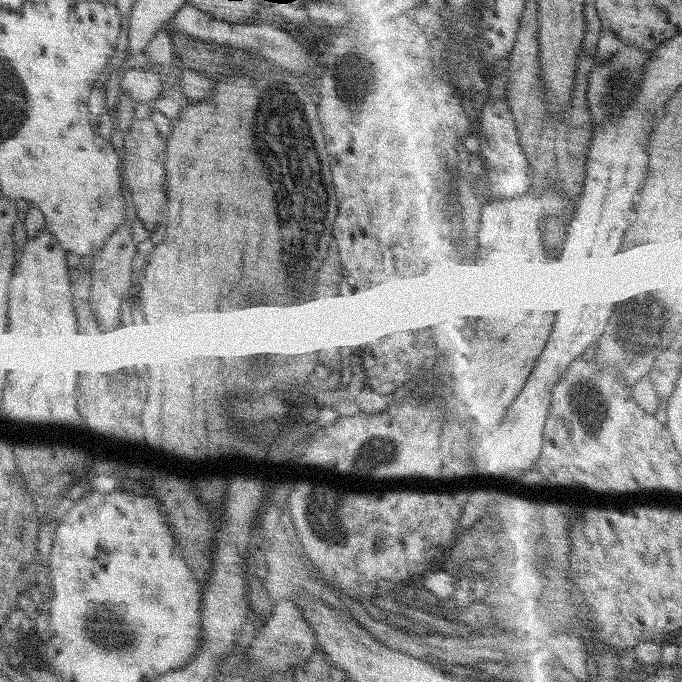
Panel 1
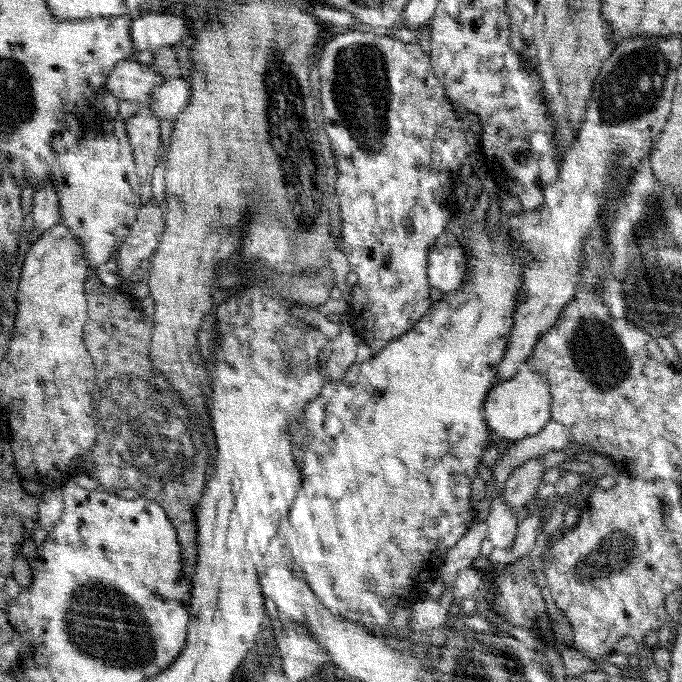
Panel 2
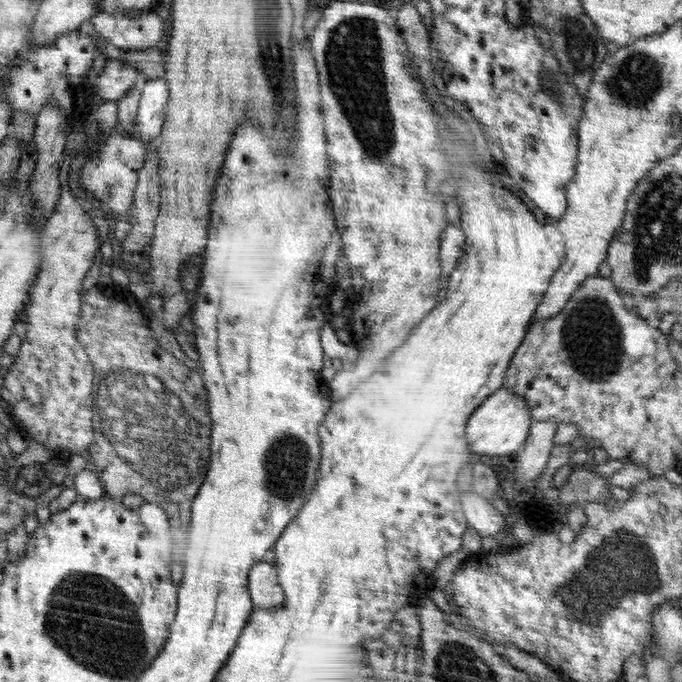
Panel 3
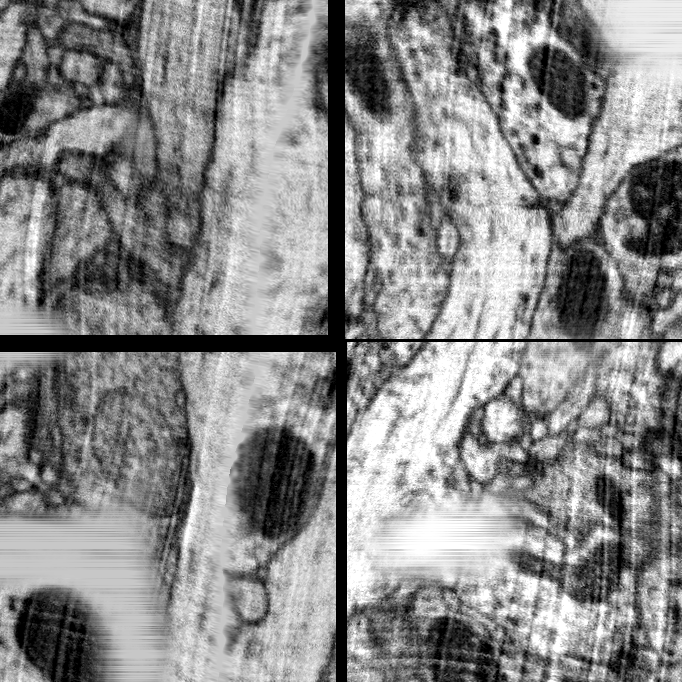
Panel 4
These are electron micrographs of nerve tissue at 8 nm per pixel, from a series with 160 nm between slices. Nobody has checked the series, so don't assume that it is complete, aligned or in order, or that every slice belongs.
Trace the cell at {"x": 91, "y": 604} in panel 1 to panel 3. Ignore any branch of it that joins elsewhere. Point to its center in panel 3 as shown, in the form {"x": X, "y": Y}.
{"x": 92, "y": 603}

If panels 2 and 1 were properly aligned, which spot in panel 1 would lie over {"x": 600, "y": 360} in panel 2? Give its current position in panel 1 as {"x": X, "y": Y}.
{"x": 580, "y": 397}

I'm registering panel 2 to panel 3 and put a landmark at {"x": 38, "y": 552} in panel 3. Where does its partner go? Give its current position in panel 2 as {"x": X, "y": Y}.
{"x": 36, "y": 554}

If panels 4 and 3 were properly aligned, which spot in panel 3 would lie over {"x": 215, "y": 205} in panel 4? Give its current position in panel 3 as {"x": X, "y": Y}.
{"x": 215, "y": 192}

